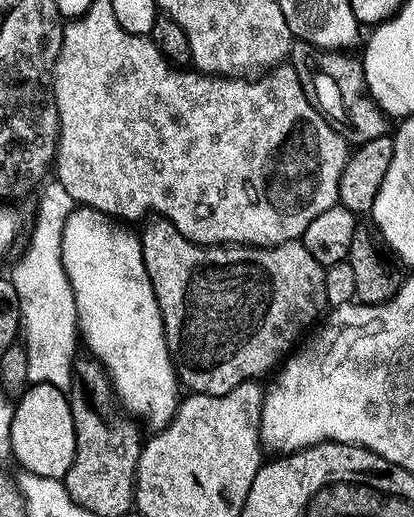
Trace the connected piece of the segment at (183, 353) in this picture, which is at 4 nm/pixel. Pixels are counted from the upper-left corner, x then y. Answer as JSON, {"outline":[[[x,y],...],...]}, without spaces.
{"outline":[[[153,218],[153,221],[139,232],[141,245],[141,257],[145,263],[145,269],[149,275],[149,281],[153,287],[153,293],[157,299],[157,305],[163,318],[165,327],[165,341],[169,347],[169,353],[173,356],[173,362],[182,385],[189,387],[188,391],[193,394],[207,394],[218,396],[235,390],[235,386],[260,381],[260,376],[265,376],[269,371],[272,373],[294,351],[297,339],[312,326],[322,315],[321,308],[325,303],[325,269],[297,240],[287,241],[285,244],[277,244],[273,247],[252,246],[210,246],[198,247],[183,234],[177,232],[175,226],[164,218]]]}

